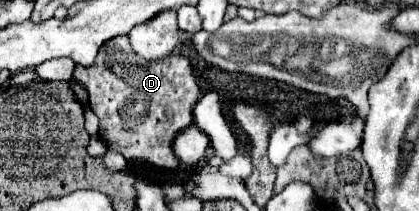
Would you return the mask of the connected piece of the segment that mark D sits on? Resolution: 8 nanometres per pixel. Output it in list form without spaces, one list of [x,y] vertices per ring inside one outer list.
[[[117,36],[101,46],[91,68],[75,66],[73,78],[85,86],[89,94],[89,106],[99,118],[99,136],[109,148],[119,150],[125,160],[145,160],[159,168],[177,168],[179,158],[173,152],[175,134],[193,124],[193,106],[201,98],[201,90],[185,56],[171,54],[165,60],[145,62],[131,50],[127,36]]]

